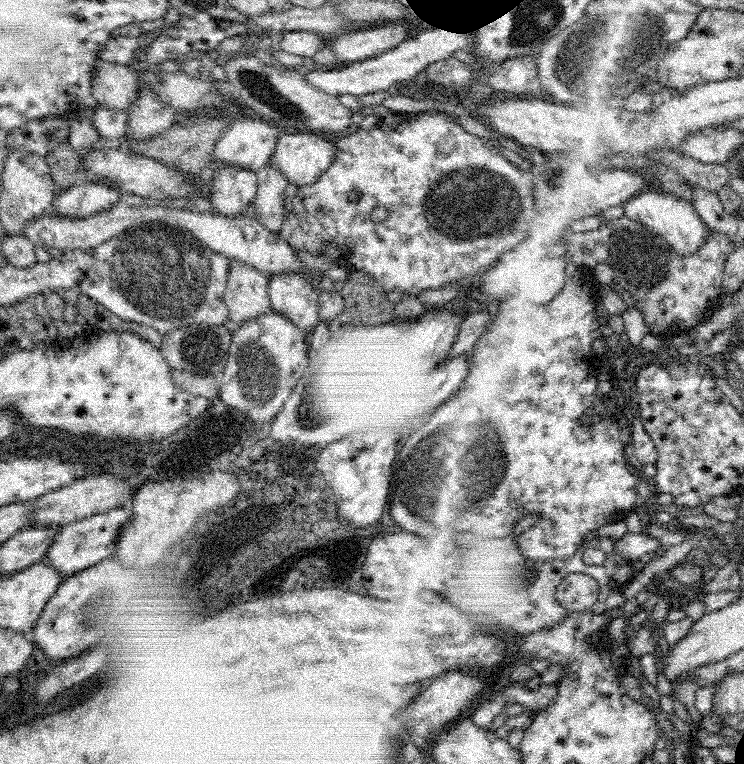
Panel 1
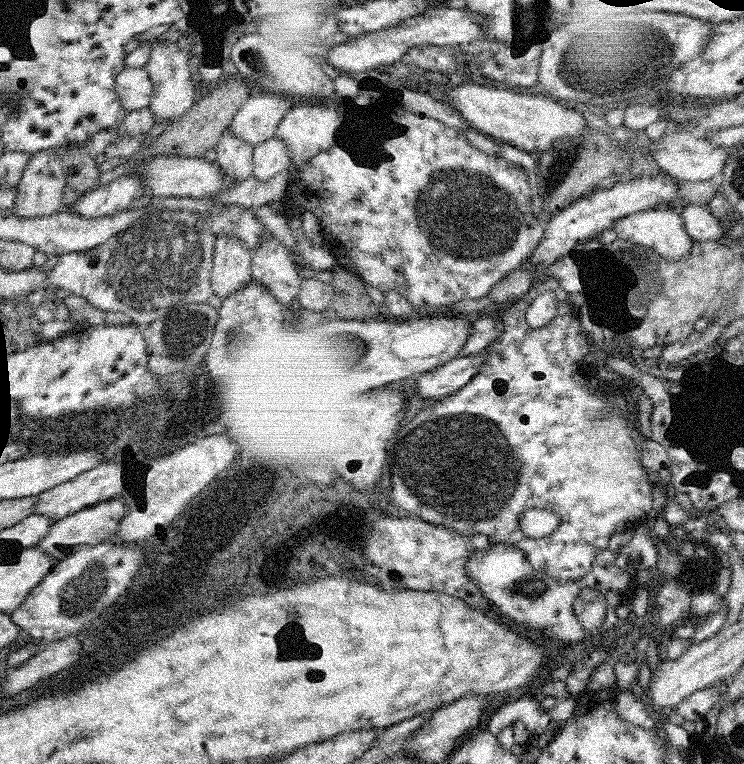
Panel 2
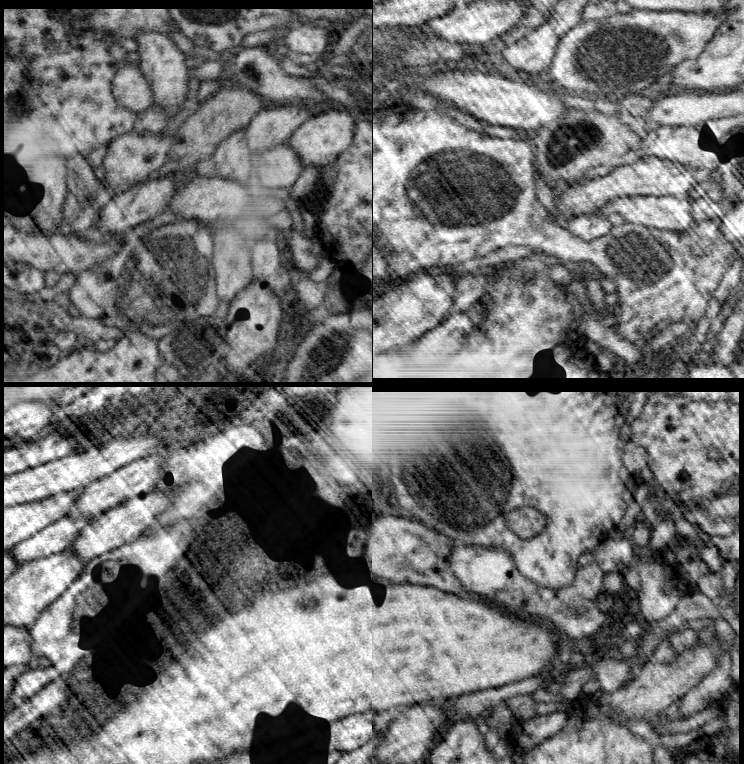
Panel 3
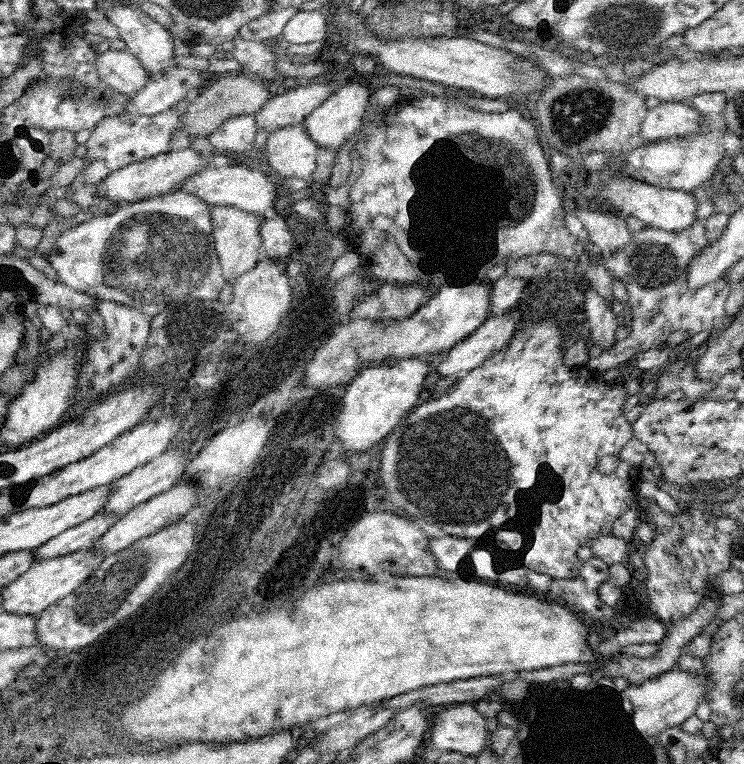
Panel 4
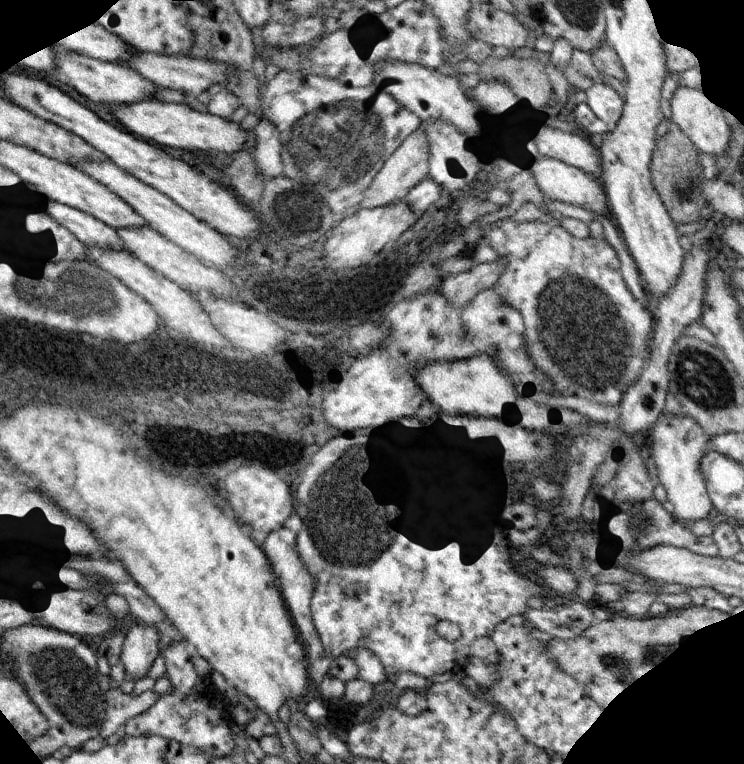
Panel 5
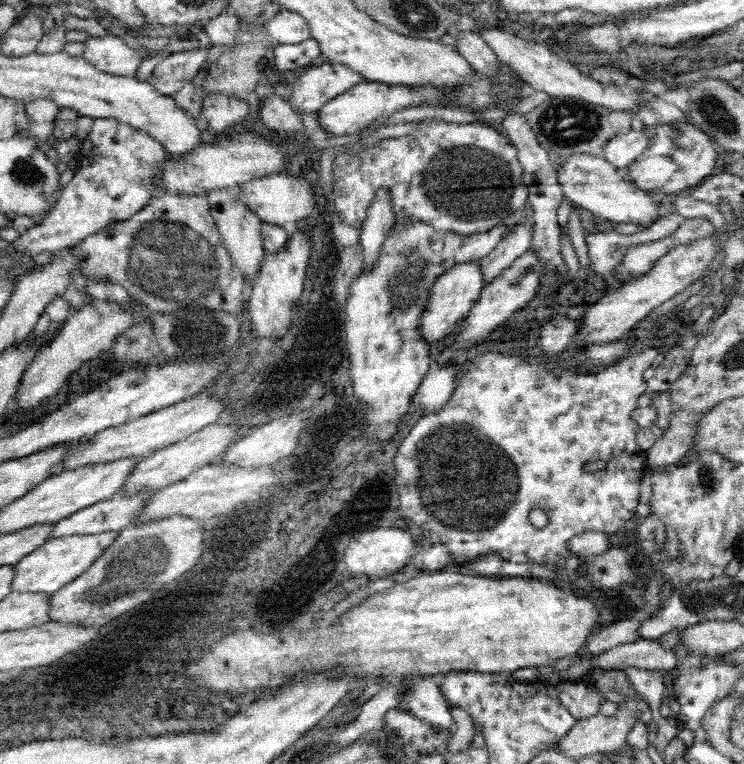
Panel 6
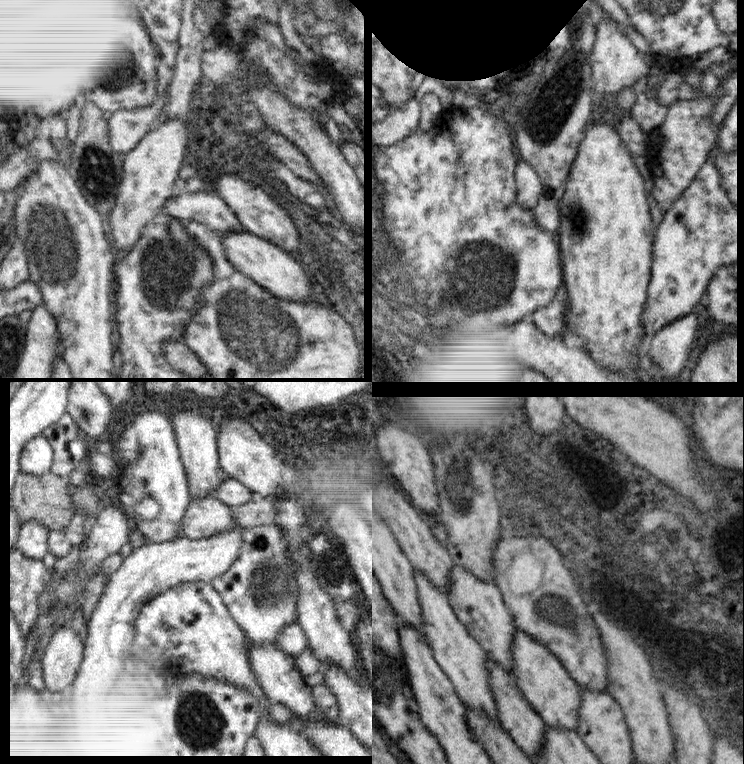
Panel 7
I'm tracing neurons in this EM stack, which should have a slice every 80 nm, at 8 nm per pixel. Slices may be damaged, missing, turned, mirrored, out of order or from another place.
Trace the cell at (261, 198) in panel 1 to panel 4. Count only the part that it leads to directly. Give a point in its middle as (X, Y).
(289, 151)

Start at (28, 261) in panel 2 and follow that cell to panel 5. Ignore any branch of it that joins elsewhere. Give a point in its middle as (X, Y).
(253, 9)

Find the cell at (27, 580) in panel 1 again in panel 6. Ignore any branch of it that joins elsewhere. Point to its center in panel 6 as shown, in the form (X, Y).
(57, 563)

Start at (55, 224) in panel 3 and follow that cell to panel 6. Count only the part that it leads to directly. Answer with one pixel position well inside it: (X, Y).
(43, 114)

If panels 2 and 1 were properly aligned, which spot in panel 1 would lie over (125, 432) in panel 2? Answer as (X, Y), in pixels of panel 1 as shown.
(141, 441)

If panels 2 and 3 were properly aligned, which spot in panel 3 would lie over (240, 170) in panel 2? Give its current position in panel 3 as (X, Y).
(240, 187)

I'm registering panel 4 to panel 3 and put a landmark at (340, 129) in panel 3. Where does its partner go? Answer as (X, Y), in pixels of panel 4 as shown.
(343, 113)

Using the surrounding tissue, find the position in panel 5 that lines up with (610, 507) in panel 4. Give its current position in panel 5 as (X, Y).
(416, 656)

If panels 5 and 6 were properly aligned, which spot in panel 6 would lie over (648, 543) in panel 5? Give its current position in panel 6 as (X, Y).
(658, 265)

